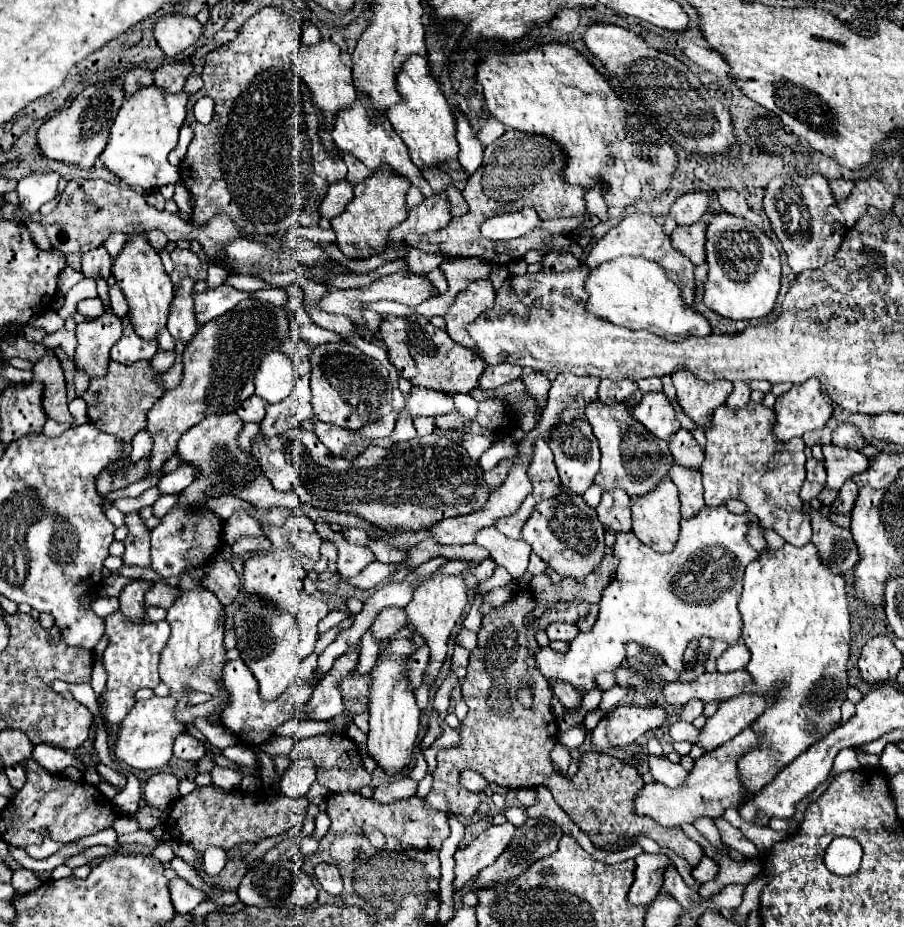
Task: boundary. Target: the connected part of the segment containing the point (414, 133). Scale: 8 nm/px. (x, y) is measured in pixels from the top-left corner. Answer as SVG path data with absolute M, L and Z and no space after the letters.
M412 54L400 68L398 76L396 76L396 90L400 94L400 104L386 108L386 116L390 120L390 124L394 126L394 130L398 132L398 136L404 140L404 144L410 150L410 158L418 168L428 168L428 166L436 166L448 158L456 158L458 154L458 142L454 138L456 134L456 120L452 116L452 108L448 106L440 86L436 84L436 80L430 76L430 66L428 66L428 58L420 56L420 54Z

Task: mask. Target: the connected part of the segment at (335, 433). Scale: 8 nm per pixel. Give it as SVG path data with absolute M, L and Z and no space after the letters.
M316 422L314 432L334 456L342 456L346 452L346 446L352 442L364 442L358 430L346 430L346 428L324 424L324 422Z

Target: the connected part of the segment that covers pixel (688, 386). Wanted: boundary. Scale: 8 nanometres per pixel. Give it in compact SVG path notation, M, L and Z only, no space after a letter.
M684 368L672 374L672 382L676 386L680 406L700 428L710 422L714 408L722 406L732 392L732 384L728 380L716 380L708 384L692 376L692 372L684 372Z

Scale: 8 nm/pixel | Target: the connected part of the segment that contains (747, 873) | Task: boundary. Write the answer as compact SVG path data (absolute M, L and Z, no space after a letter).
M682 824L680 826L682 832L686 832L688 838L692 838L694 842L698 842L704 852L720 866L720 874L716 876L716 880L706 882L700 886L700 894L702 896L712 896L716 892L720 892L724 886L728 884L750 884L762 870L762 862L760 860L734 860L728 854L722 854L718 848L714 848L692 824Z

